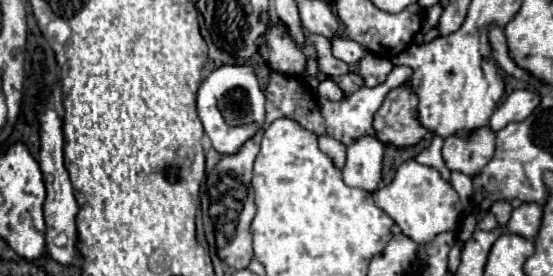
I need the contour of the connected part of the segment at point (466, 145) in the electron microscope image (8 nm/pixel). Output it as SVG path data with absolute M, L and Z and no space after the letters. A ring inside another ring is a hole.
M490 127L476 129L470 139L446 137L442 147L444 163L450 171L460 171L468 177L480 175L484 165L494 155L494 131Z

